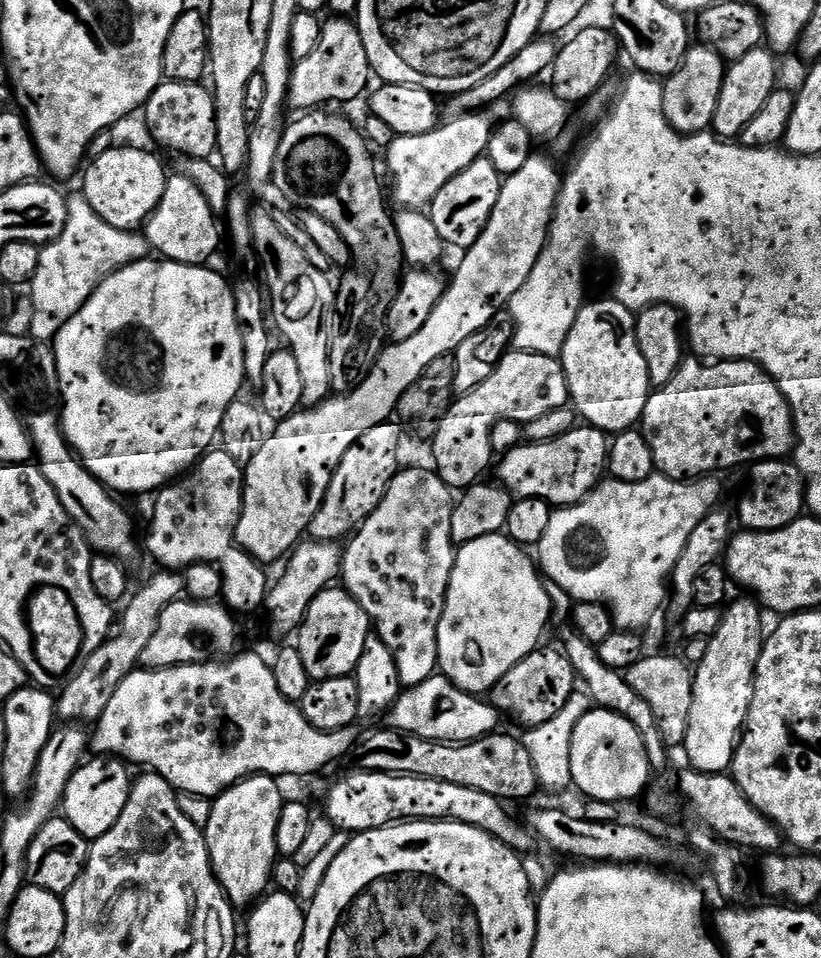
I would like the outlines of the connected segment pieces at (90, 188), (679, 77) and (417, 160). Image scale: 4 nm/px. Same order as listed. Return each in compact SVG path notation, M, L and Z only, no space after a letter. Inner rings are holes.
M108 148L92 165L85 167L82 193L95 214L110 226L122 231L143 229L148 223L148 215L162 202L169 173L164 172L164 164L152 152L140 148Z
M703 42L697 45L697 48L696 45L689 47L678 70L663 81L662 110L666 114L666 122L670 122L670 126L674 126L674 130L678 130L683 136L693 136L711 129L726 71L724 57Z
M503 99L492 105L490 111L453 115L453 120L445 119L426 134L393 135L390 146L386 149L388 176L392 179L391 199L393 196L404 210L427 209L438 190L442 190L442 186L446 186L454 174L462 174L470 162L481 159L487 153L493 128L498 122L509 119L509 116L509 101Z

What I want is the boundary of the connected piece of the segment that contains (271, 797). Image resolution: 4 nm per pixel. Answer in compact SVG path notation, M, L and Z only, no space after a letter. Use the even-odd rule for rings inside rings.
M262 775L247 776L245 780L239 780L221 796L212 800L212 813L208 823L203 825L204 841L208 847L216 880L224 887L224 893L233 905L251 905L257 898L263 897L272 884L272 867L278 859L275 832L278 830L279 815L282 814L286 803L286 796L280 793L280 788L276 784L279 783L273 777Z

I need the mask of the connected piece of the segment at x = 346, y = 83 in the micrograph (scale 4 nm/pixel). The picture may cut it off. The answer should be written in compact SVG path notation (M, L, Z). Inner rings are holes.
M331 17L321 25L318 46L309 57L293 65L291 84L288 87L288 104L292 109L314 110L324 102L350 102L360 97L367 88L372 71L366 46L362 43L360 30L345 17Z

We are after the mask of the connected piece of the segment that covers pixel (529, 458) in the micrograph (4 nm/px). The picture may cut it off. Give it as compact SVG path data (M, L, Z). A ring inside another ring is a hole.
M578 426L570 434L562 434L562 438L550 442L521 442L499 457L498 480L516 500L542 498L553 506L579 504L605 479L609 447L609 437L591 426Z

